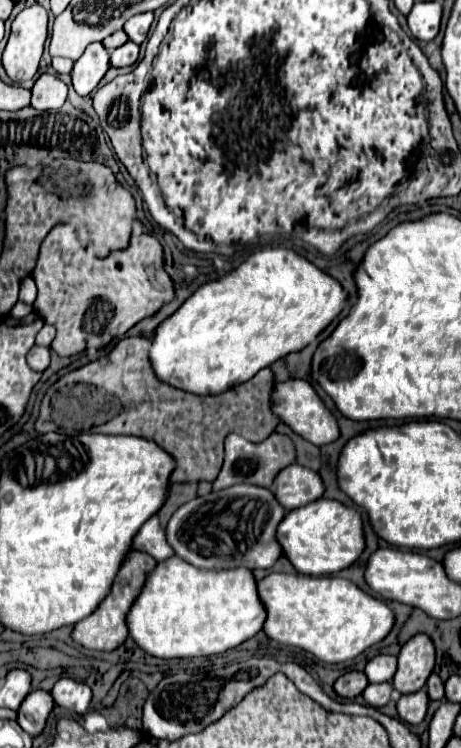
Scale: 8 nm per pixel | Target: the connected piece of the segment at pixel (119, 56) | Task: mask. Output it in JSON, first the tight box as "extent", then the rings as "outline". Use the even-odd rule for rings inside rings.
{"extent":[111,41,139,67],"outline":[[[127,41],[125,45],[117,47],[113,53],[111,53],[111,65],[113,67],[127,67],[127,65],[133,65],[139,57],[139,45],[133,43],[133,41]]]}

